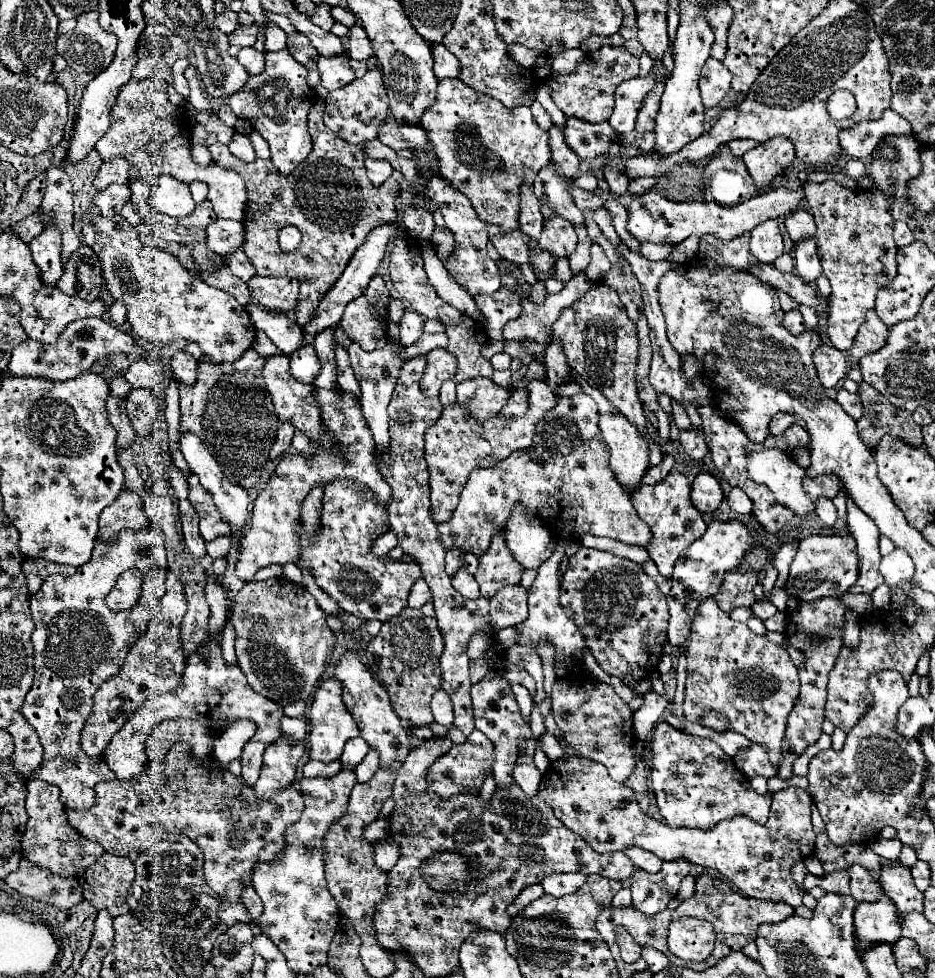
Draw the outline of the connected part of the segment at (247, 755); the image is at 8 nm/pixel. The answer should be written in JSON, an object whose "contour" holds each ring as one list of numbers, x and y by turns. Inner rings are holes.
{"contour":[[210,641,206,647,208,657,202,657,200,653,194,653,194,657,188,657,188,665,184,671,184,677,178,685,176,691,172,693,164,693,158,697,148,699,128,721,126,725,112,737,110,745,106,747,104,759,108,763,108,767,116,773,118,779,126,779,130,781,130,777,138,777,146,765,148,765,148,757,144,751,144,741,150,733,150,729,166,719,194,719,200,725,206,725,214,735,220,735,224,729,228,729,236,719,250,719,256,723,256,733,254,737,244,745,242,751,242,779,248,785,254,785,258,781,260,775,260,767,262,767,262,755,266,751,268,745,272,745,274,741,278,741,280,733,280,719,284,715,282,707,270,699,258,699,260,695,254,693,254,689,250,689,244,671,240,669,240,665,228,665,222,657,222,647,220,641]]}

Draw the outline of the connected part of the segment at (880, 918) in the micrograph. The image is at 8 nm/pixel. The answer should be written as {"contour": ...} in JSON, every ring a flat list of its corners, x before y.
{"contour":[[886,893,874,903,864,901,858,904,861,905,854,911,854,929,862,947,874,941,898,941,902,931,900,913]]}

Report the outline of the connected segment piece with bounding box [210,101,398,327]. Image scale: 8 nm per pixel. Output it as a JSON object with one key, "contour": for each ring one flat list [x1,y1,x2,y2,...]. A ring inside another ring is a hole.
{"contour":[[316,101,308,115,308,127,312,135,312,153,302,161,294,173,288,177,278,175,277,167,270,159,266,163,256,159,252,163,236,159,228,145,214,143,210,145,212,161,220,167,234,169,242,175,248,191,248,211,244,215,244,253,250,257,250,263,256,267,258,275,270,277,298,277,302,281,300,293,306,299,300,299,296,307,296,323,304,327,310,323,318,309,319,301,328,289,338,281,342,269,346,269,352,253,362,245,370,229,382,223,394,223,398,219,398,197,388,189,374,189,364,169,364,153,358,145,342,141,334,131,326,129,322,121,324,101],[286,225,296,225,304,231,304,241,296,253,282,253,276,237,278,229],[330,237,330,247,324,241]]}

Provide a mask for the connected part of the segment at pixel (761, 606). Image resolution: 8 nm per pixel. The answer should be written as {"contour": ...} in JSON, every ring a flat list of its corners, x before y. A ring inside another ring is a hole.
{"contour":[[756,601,756,603,752,605,752,611,754,611,754,615,760,617,760,619,768,619,768,617,774,617,774,615,778,613,778,609,774,609,774,605,770,605,768,601,766,601,766,603,764,603,764,601]]}

